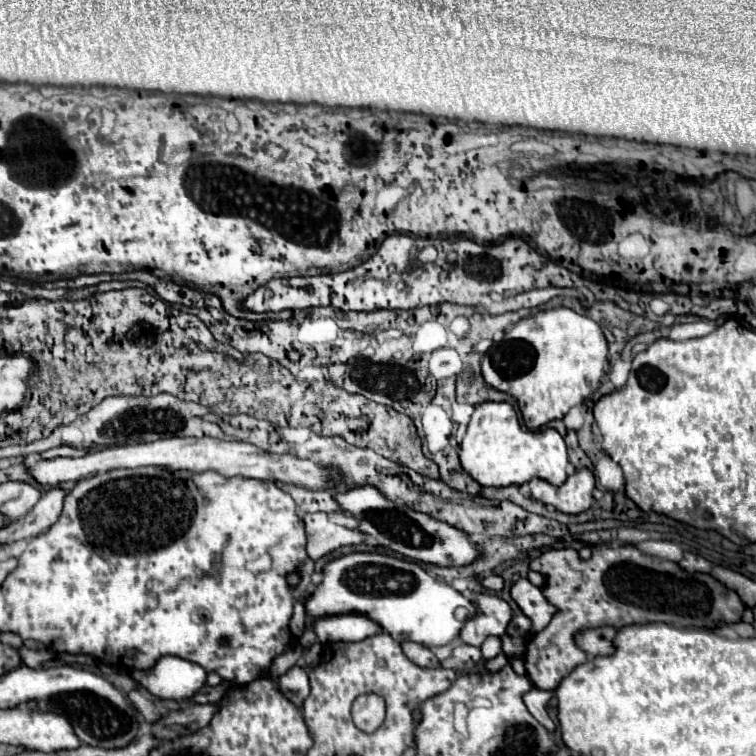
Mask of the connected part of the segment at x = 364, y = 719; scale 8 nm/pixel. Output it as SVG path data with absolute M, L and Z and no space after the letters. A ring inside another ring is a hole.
M361 695L355 699L355 705L351 709L355 725L365 731L373 733L379 729L379 725L385 721L385 701L379 695Z

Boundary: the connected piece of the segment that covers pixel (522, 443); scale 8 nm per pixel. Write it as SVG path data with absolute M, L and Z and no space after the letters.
M485 401L475 405L475 413L471 415L459 457L463 469L483 487L523 485L533 477L545 479L551 485L563 485L563 481L567 479L565 467L569 459L563 437L555 429L525 429L519 423L513 405L509 403Z

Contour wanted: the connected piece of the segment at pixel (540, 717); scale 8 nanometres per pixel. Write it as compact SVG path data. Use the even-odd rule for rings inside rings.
M543 691L543 693L525 693L525 695L523 695L523 703L525 703L525 707L529 709L529 713L531 713L547 731L553 733L555 725L553 725L553 721L549 719L549 715L547 715L547 711L545 711L545 705L547 705L547 701L549 701L551 697L553 697L551 691Z

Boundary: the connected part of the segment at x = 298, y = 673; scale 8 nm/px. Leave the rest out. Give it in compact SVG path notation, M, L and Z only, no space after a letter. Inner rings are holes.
M295 665L293 669L289 669L285 675L277 677L277 683L281 687L281 691L287 695L289 701L293 701L295 705L303 705L305 697L309 695L309 679L307 679L307 671L299 665Z

